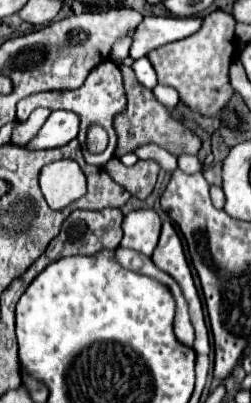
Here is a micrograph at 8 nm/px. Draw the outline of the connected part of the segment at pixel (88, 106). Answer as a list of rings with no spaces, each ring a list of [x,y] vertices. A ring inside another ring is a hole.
[[[105,60],[101,62],[99,66],[95,66],[91,70],[91,74],[87,76],[85,84],[77,90],[55,90],[55,92],[39,92],[39,94],[33,94],[33,96],[27,96],[23,98],[19,104],[17,104],[17,118],[19,120],[25,120],[25,116],[31,114],[31,110],[39,108],[39,106],[47,106],[49,110],[73,110],[81,116],[81,130],[79,134],[87,134],[89,126],[97,124],[97,126],[103,126],[109,134],[109,148],[101,154],[91,154],[85,144],[83,144],[83,156],[85,156],[85,162],[87,164],[93,164],[93,166],[105,166],[113,156],[115,156],[115,148],[117,148],[117,134],[113,130],[113,116],[117,112],[121,112],[125,108],[125,92],[123,92],[123,76],[121,76],[121,70],[119,66],[113,62],[113,60]]]

